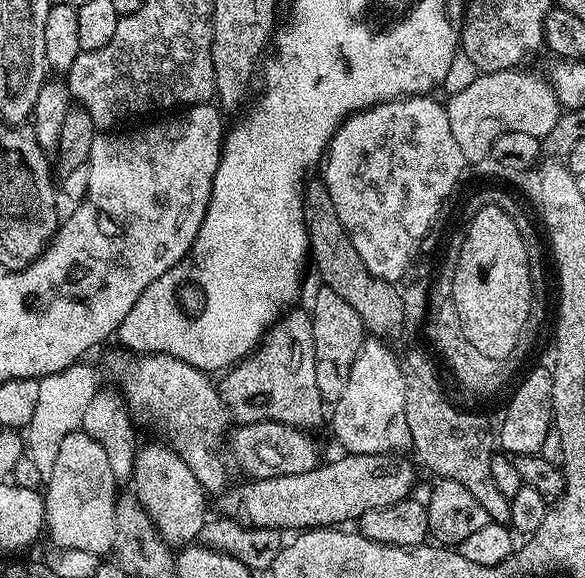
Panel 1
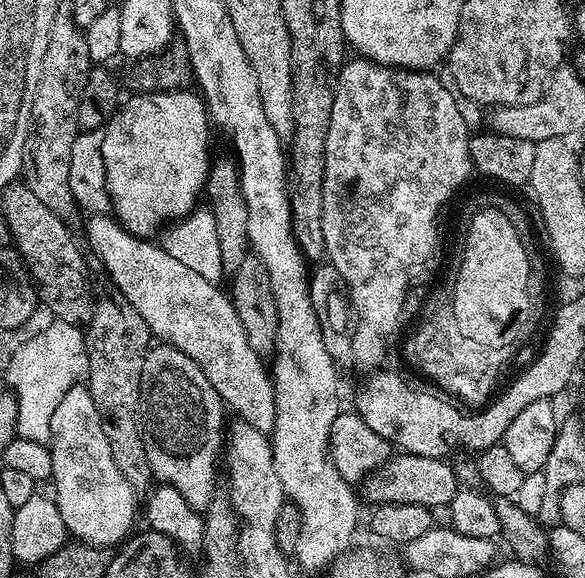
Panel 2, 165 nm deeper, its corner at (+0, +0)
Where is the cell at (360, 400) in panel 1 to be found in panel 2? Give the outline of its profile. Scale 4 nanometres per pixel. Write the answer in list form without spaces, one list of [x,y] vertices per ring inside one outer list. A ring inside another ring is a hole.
[[[363,58],[349,59],[343,63],[337,78],[337,92],[334,94],[333,110],[330,113],[329,132],[326,134],[325,178],[322,186],[322,235],[325,238],[327,263],[336,267],[344,279],[346,295],[352,305],[354,323],[352,326],[352,360],[361,360],[364,364],[376,364],[388,352],[388,343],[392,335],[400,328],[400,315],[404,312],[404,295],[408,292],[408,283],[412,275],[427,262],[436,248],[436,219],[440,216],[440,207],[459,190],[473,171],[470,158],[470,131],[464,121],[461,101],[454,95],[447,83],[443,84],[431,71],[412,72],[408,68],[391,68],[385,64],[375,64]]]

